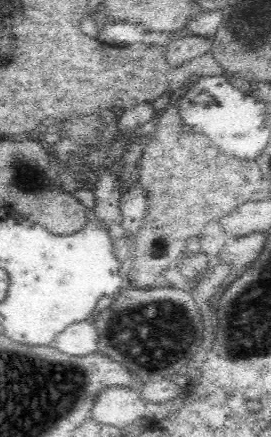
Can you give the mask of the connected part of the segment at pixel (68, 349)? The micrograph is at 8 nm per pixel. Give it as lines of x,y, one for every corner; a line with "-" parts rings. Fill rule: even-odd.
81,321
69,325
68,329
63,329
62,333
54,339
54,347
66,355
76,355
76,357
90,355
96,353
98,333
92,323

